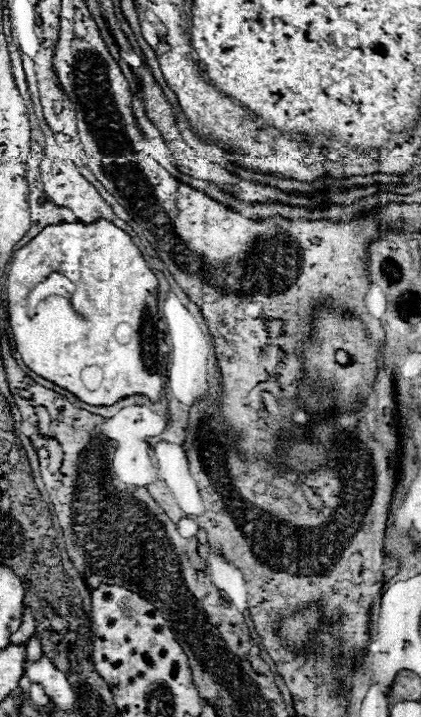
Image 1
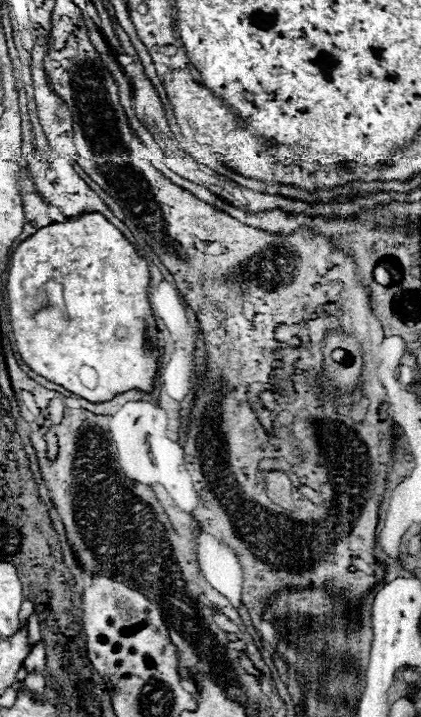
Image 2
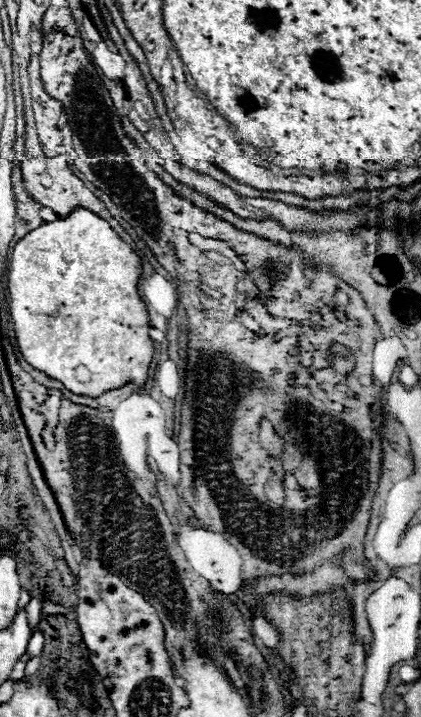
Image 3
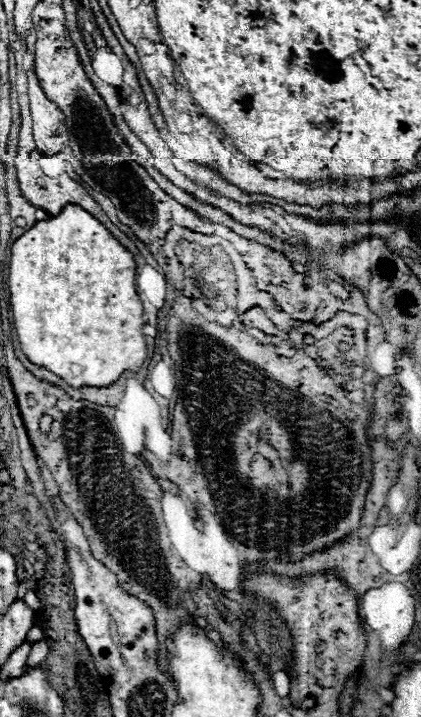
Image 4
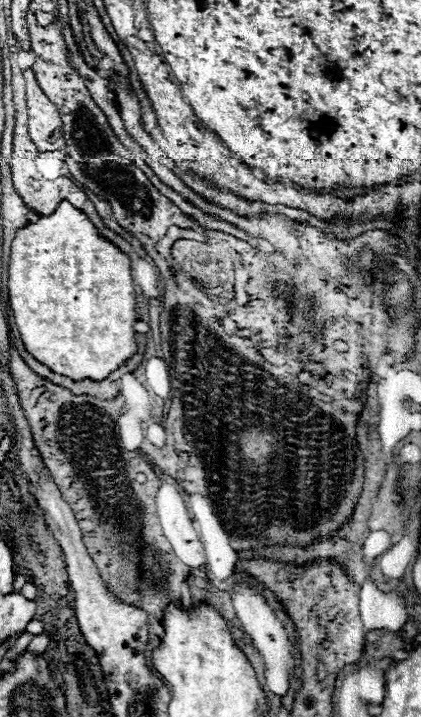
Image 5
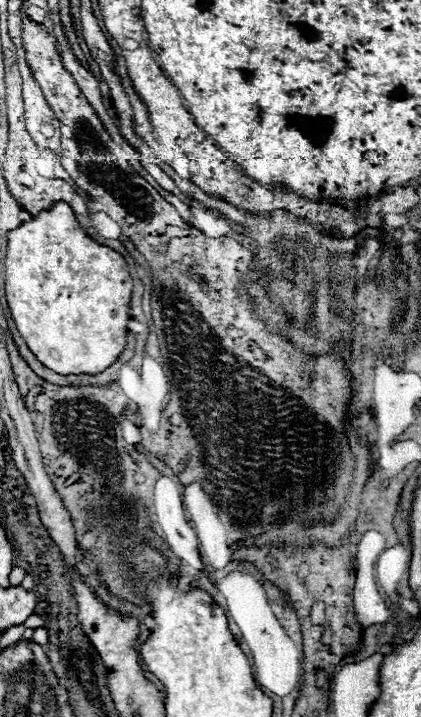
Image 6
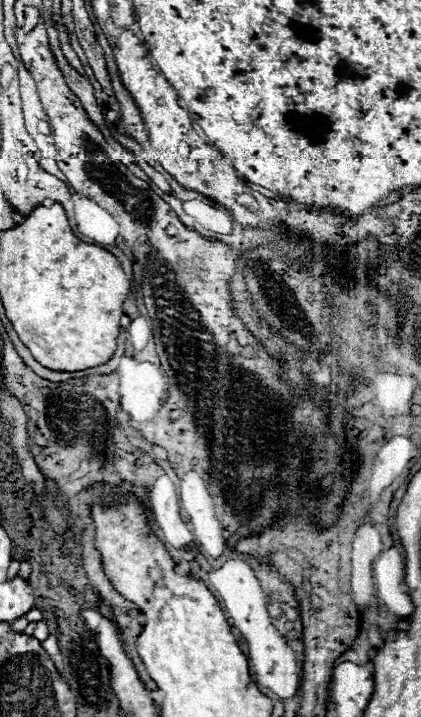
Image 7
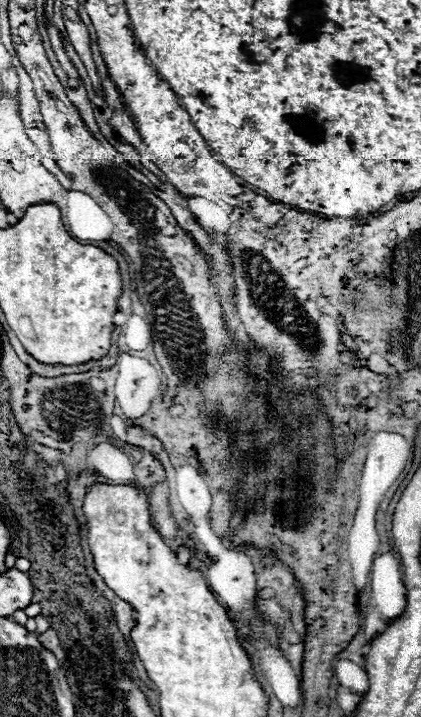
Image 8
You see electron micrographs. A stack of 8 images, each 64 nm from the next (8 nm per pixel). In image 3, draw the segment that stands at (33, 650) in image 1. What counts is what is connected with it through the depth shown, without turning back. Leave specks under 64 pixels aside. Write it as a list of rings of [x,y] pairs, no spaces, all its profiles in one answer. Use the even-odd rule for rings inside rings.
[[[30,598],[30,602],[28,602],[28,606],[26,606],[26,612],[28,612],[28,620],[30,620],[30,626],[32,626],[32,630],[36,630],[38,626],[38,622],[40,622],[40,610],[42,610],[42,604],[40,604],[40,600],[36,600],[36,598]]]

